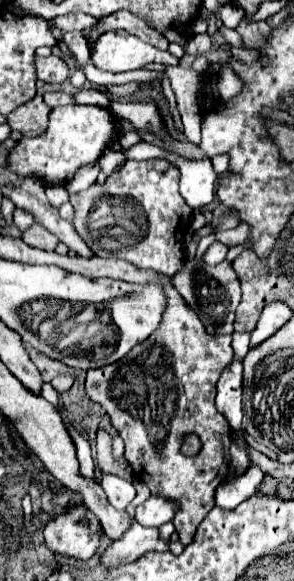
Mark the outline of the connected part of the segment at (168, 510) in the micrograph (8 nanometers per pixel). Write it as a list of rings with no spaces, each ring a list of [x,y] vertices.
[[[150,496],[150,500],[140,504],[134,514],[138,524],[142,524],[146,528],[148,526],[162,526],[162,524],[170,522],[172,516],[174,516],[174,504],[158,498],[158,496]]]

